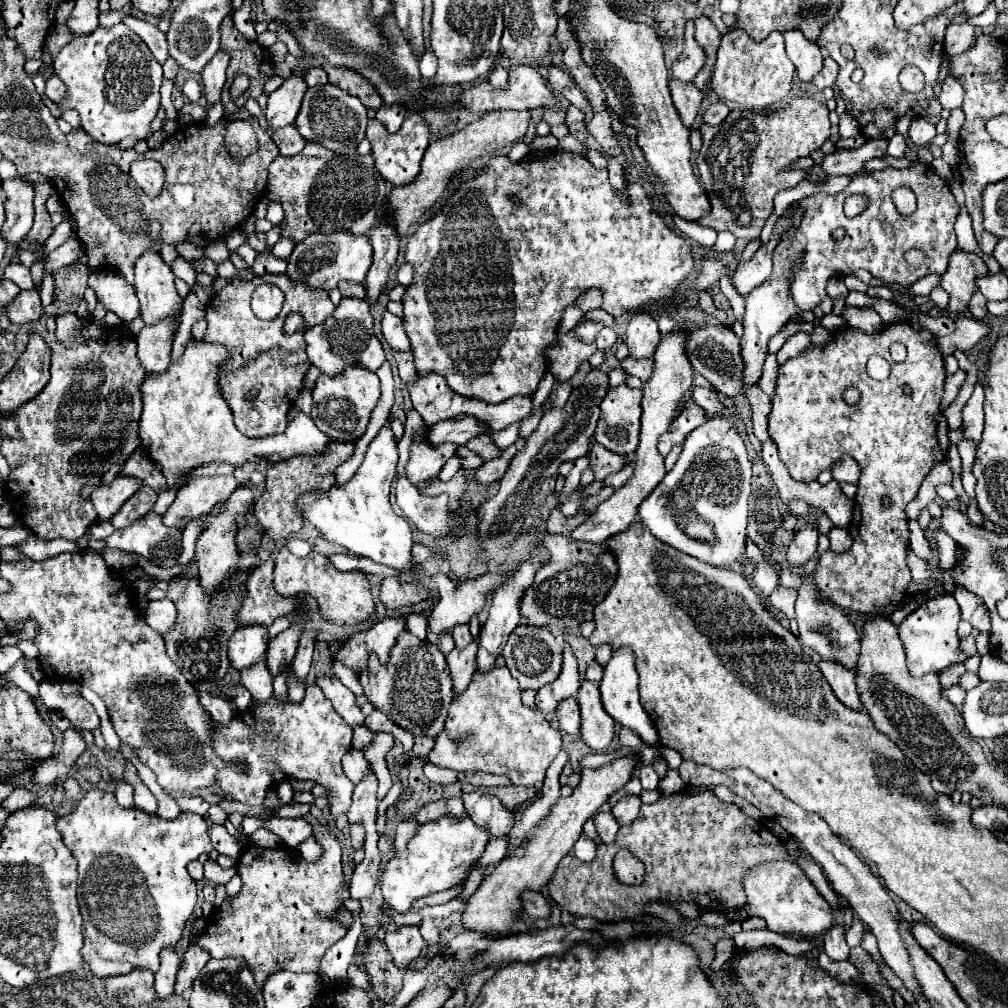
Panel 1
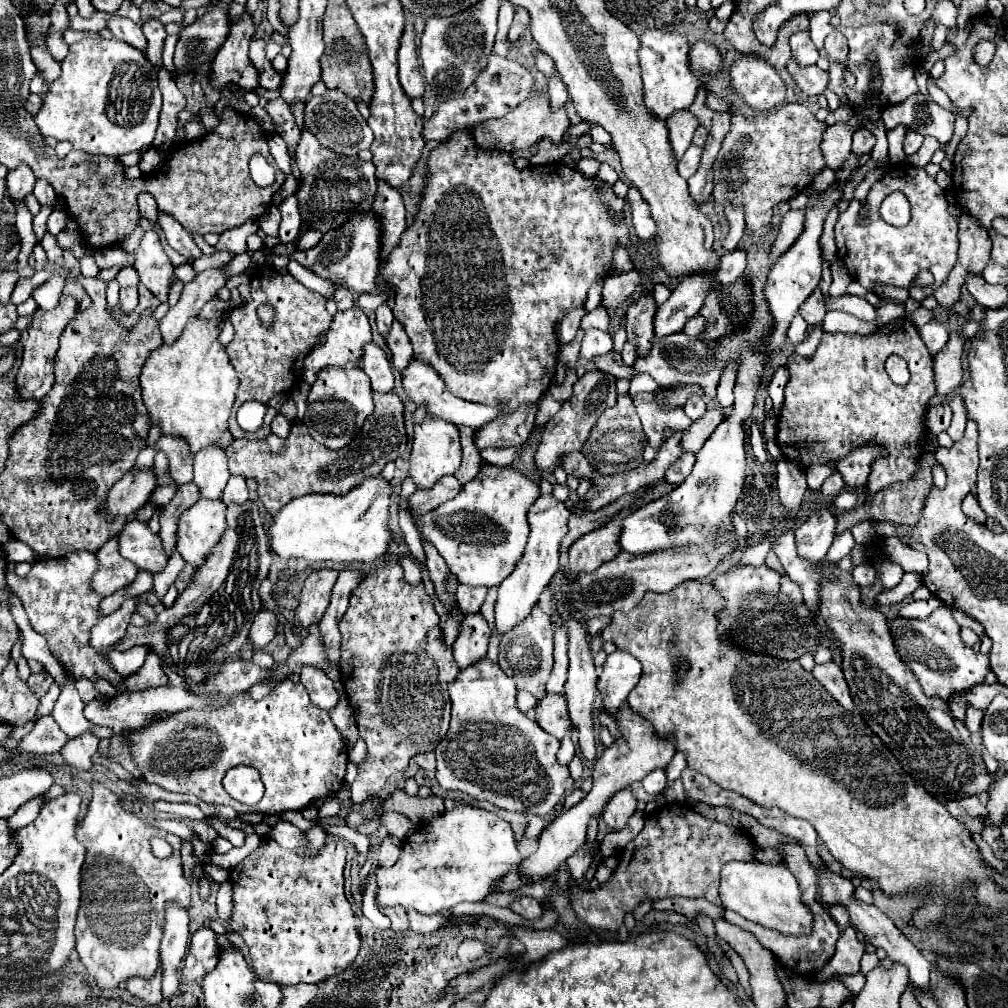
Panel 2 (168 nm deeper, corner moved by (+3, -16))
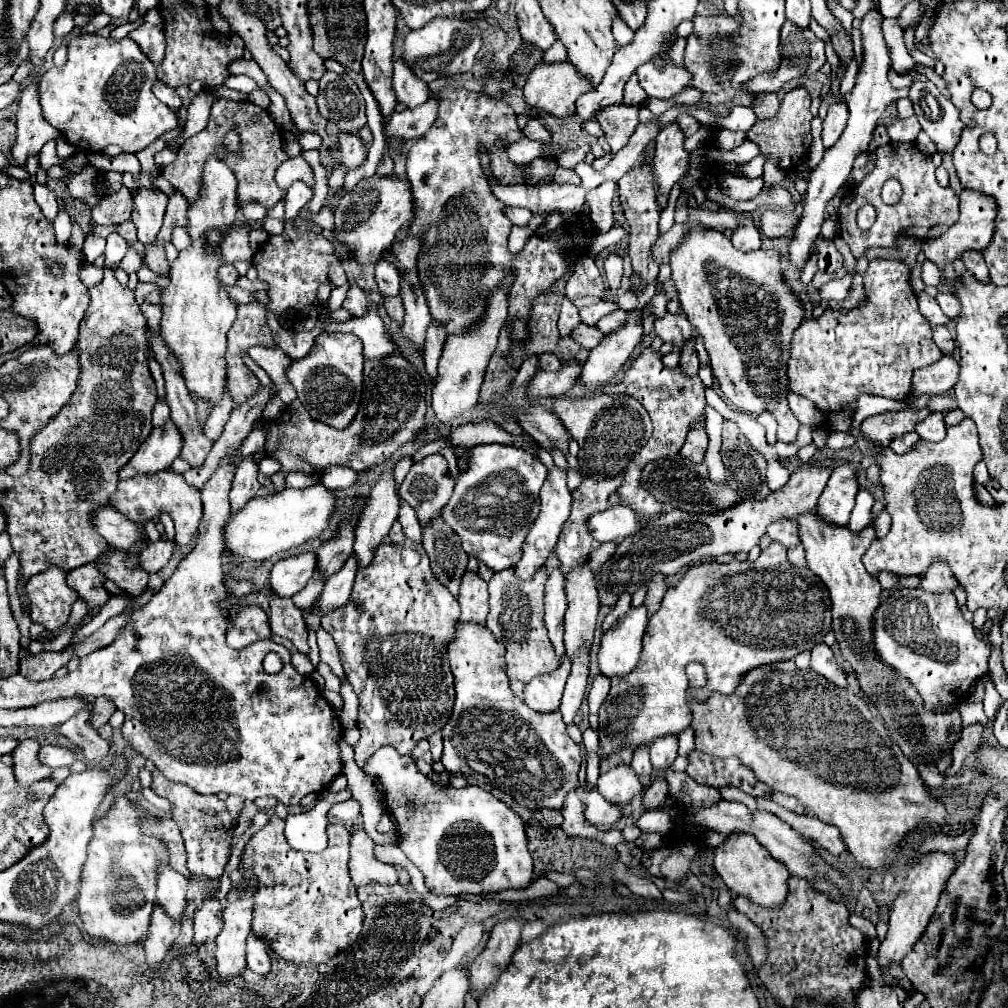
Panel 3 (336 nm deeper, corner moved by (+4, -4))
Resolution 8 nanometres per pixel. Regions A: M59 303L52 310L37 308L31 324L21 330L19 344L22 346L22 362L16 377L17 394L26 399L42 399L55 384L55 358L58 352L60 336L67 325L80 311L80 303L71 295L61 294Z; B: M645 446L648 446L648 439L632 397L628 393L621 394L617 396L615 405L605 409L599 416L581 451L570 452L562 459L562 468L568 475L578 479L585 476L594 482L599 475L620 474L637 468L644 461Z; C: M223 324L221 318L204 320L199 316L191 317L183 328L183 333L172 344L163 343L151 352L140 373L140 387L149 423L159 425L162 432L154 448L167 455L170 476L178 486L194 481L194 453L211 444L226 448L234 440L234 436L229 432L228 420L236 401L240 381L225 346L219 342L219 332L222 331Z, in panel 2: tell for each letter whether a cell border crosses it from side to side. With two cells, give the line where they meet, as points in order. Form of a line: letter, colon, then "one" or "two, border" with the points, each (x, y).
A: one
B: two, border (581, 451), (590, 465), (599, 474)
C: two, border (162, 435), (175, 434), (180, 437), (187, 444), (188, 451), (193, 454)

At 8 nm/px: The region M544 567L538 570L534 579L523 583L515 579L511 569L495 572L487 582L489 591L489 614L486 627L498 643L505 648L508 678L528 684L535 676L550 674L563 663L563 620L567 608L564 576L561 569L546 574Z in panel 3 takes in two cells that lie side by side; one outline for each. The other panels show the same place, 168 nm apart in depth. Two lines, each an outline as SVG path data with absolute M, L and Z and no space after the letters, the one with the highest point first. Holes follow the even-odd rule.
M544 567L538 570L534 579L523 583L515 579L511 569L495 572L487 582L489 591L489 614L486 627L494 635L498 643L505 648L505 661L508 678L528 684L535 676L550 674L560 665L555 655L554 647L547 636L544 622L545 615L545 585L549 574Z
M560 568L549 574L545 585L544 603L544 622L547 628L547 636L561 664L566 658L565 645L563 643L563 620L567 608L567 599L564 588L564 576Z

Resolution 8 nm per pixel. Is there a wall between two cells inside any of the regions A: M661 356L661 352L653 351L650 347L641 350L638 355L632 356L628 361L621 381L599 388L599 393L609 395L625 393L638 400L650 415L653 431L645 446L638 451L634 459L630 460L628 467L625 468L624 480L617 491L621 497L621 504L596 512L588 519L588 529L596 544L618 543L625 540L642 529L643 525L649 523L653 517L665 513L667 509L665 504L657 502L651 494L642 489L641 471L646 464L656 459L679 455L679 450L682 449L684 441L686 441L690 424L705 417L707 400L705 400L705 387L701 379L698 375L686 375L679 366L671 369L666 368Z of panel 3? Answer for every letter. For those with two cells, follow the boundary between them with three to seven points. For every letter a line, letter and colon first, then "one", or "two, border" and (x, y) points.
A: two, border (621, 504), (629, 505), (637, 511), (644, 523)

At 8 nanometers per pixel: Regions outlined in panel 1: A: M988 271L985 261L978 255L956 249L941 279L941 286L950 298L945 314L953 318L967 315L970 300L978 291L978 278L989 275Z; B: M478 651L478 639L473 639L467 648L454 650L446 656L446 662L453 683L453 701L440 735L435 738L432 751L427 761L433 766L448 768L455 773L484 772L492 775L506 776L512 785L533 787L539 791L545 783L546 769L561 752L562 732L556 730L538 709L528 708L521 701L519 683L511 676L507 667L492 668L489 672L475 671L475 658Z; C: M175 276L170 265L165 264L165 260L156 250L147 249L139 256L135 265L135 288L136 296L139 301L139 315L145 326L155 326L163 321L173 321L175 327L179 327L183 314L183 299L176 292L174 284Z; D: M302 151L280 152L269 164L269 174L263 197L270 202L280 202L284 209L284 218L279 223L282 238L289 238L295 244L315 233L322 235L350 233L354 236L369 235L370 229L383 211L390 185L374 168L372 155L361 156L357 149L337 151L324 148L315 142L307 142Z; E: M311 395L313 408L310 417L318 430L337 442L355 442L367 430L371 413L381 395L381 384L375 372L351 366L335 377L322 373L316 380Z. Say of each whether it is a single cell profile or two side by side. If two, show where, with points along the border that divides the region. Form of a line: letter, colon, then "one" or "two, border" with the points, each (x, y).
A: one
B: two, border (474, 670), (465, 690), (453, 697)
C: one
D: one
E: one

